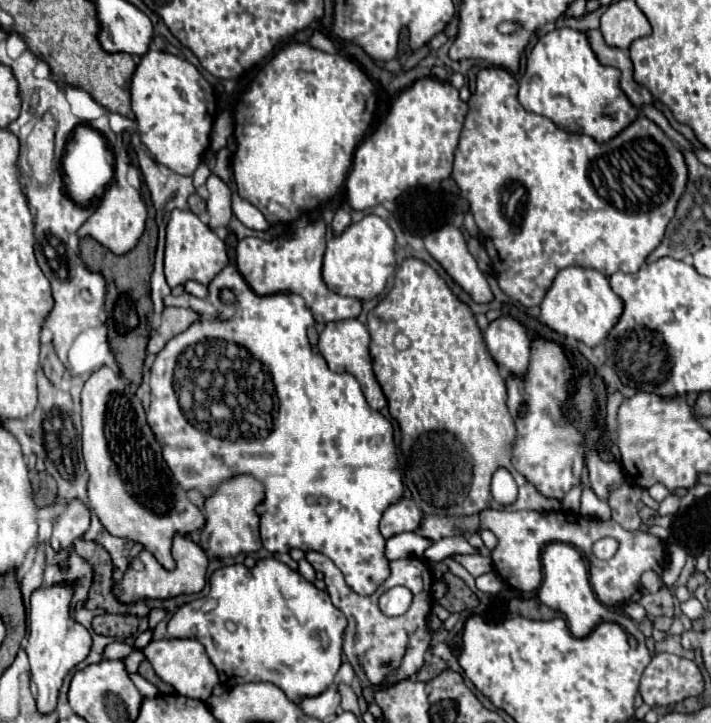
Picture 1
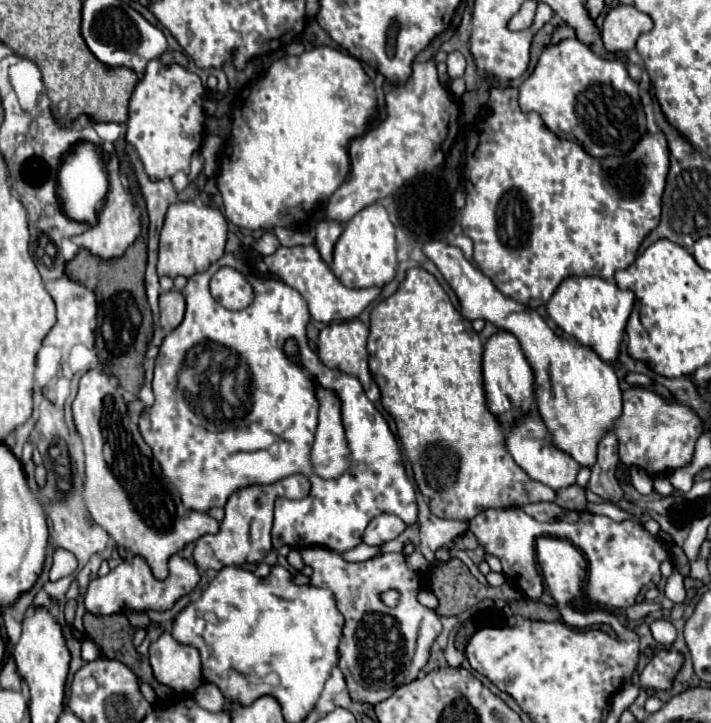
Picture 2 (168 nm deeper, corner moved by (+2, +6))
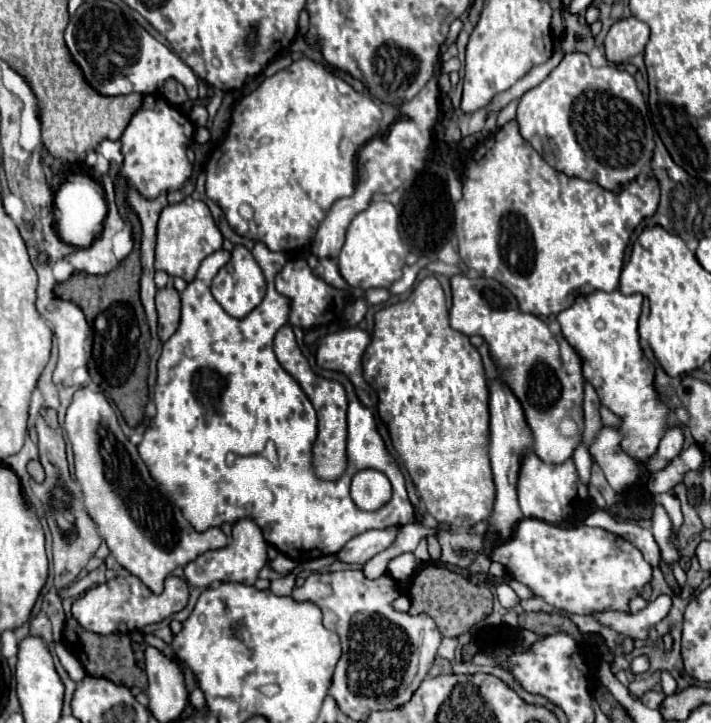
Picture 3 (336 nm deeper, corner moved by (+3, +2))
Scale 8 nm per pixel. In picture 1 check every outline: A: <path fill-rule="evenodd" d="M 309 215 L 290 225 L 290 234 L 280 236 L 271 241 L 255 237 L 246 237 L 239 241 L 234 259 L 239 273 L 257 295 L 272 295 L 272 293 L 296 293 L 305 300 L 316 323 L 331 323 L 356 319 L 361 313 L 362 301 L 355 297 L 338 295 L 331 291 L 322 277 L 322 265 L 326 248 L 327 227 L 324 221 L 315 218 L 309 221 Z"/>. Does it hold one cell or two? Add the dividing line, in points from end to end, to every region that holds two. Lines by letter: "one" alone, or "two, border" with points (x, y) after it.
A: one

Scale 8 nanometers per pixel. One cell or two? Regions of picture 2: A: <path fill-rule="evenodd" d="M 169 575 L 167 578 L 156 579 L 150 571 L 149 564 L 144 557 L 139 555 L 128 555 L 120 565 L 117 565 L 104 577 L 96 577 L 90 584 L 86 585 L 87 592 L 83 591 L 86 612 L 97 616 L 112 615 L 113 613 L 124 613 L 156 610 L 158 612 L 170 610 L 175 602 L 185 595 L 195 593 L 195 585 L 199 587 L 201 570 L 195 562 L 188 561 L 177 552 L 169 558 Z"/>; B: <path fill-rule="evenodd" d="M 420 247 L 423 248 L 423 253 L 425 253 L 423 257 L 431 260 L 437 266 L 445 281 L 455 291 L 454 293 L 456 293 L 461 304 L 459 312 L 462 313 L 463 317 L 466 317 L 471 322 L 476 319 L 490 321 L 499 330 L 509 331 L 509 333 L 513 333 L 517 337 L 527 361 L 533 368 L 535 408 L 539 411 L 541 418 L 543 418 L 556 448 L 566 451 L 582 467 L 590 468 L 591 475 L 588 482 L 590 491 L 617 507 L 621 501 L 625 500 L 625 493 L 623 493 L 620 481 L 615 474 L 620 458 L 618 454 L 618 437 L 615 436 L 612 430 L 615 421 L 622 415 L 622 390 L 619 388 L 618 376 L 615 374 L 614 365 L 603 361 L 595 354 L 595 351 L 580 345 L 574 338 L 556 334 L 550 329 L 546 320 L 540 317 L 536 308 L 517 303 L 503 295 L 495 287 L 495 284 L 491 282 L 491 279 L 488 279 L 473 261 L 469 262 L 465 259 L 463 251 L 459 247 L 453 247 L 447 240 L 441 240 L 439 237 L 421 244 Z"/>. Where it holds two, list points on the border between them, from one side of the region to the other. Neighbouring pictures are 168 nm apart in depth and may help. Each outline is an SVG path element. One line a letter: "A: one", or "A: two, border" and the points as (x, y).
A: one
B: two, border (611, 430), (599, 440), (592, 468)

